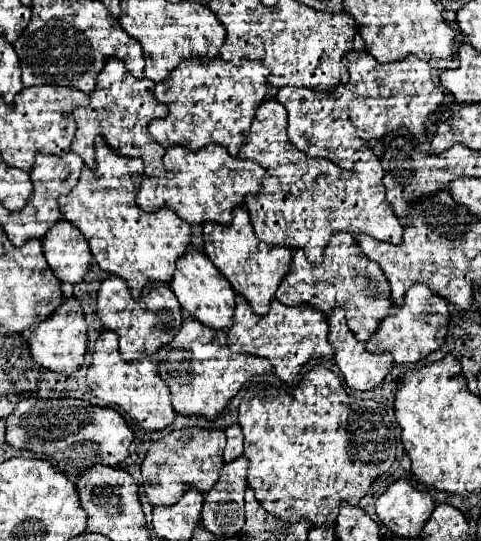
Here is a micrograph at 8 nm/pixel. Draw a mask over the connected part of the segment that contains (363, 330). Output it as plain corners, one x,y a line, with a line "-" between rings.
337,232
335,236
331,236
323,258
325,260
321,266
313,266
301,250
295,250
291,270
277,288
277,300
287,306
311,304
323,314
329,314
335,308
345,308
347,326
357,336
357,340
367,342
379,330
383,316
387,316
387,308
393,304
391,288
383,270
379,268
379,264
359,252
355,238
345,232

